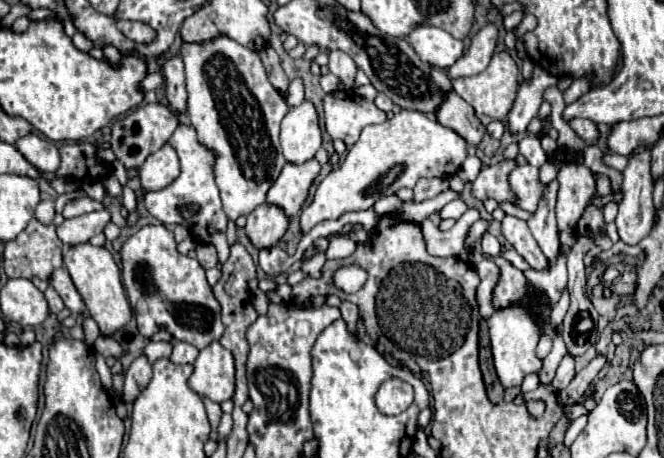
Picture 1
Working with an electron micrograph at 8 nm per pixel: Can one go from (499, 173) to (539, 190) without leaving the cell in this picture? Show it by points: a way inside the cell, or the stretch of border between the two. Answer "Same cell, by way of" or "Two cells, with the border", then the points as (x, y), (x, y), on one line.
Two cells, with the border (516, 205), (515, 192), (511, 189), (511, 186), (509, 185), (509, 175), (511, 174), (511, 171), (514, 171), (518, 166)

